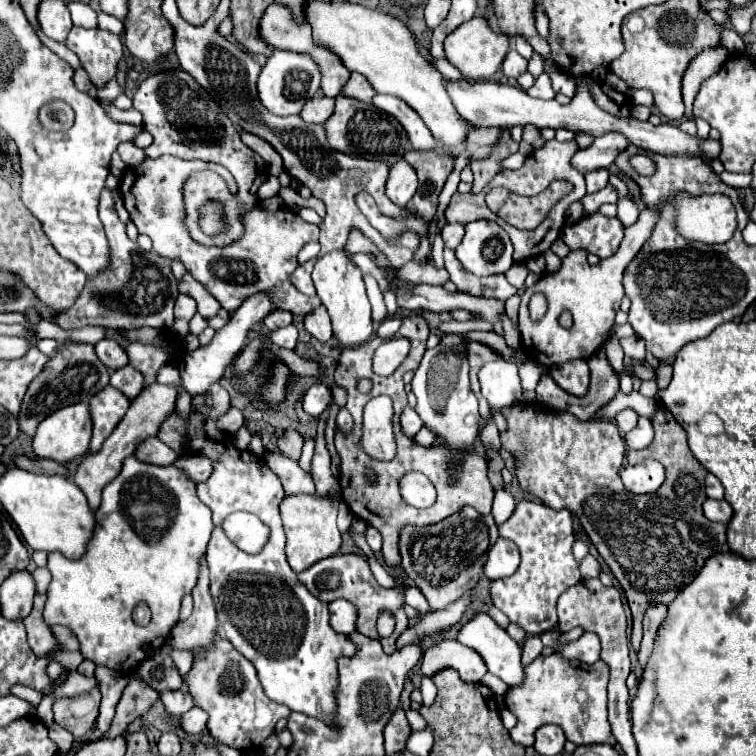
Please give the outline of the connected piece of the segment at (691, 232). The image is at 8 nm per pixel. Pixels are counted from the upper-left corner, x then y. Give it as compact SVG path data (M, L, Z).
M676 195L672 199L678 211L678 231L690 241L708 245L726 243L736 229L736 211L726 195Z

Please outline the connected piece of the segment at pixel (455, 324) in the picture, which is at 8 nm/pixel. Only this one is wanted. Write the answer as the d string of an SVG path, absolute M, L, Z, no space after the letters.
M451 320L440 324L439 329L443 334L465 333L474 330L492 331L492 323L488 323L488 321L484 320L478 320L478 321L470 320L465 322Z

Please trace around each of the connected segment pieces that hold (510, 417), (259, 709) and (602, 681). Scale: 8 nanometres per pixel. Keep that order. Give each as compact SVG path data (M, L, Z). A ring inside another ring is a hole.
M520 403L504 409L506 421L508 421L508 431L502 433L502 445L514 455L522 457L522 463L516 467L516 477L522 485L524 491L532 493L538 497L544 505L552 509L570 509L582 523L586 535L598 549L600 557L606 561L618 583L622 585L630 611L632 611L632 621L634 629L630 635L632 647L640 647L642 639L642 617L644 609L648 607L650 601L660 601L664 591L680 591L686 587L694 575L702 569L704 561L716 553L716 551L726 551L726 525L724 523L712 523L704 517L702 513L702 503L706 501L706 491L704 491L704 477L706 469L692 457L688 445L686 445L686 433L680 427L680 423L672 417L672 413L658 403L654 415L652 415L652 425L654 425L654 441L642 449L642 451L628 451L624 438L618 433L616 423L612 421L580 421L570 413L546 413L540 403ZM625 456L628 461L644 461L644 459L656 459L666 467L666 481L662 487L656 491L656 495L650 495L650 511L638 509L640 497L632 495L630 491L624 489L622 479L620 479L620 468Z
M216 637L212 651L196 651L192 669L182 681L194 697L194 703L210 715L208 731L212 737L238 751L260 749L262 743L274 733L278 719L290 715L288 707L278 705L266 697L254 665L244 659L244 655L240 655L232 643L228 643L228 639L222 637Z
M540 655L526 667L526 681L522 687L508 689L506 707L518 717L514 729L510 729L510 737L514 743L522 747L534 744L534 731L542 725L554 723L560 725L576 747L580 745L616 745L616 739L610 731L610 723L606 719L606 685L608 685L608 665L598 661L594 665L586 663L570 663L562 655ZM578 691L586 691L586 703L576 699Z

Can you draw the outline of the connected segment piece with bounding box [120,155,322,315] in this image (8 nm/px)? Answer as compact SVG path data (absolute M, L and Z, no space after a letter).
M162 155L158 159L146 159L144 165L140 169L130 169L134 171L134 181L126 187L126 173L122 177L122 183L120 183L120 193L124 197L124 207L128 209L130 213L130 219L136 223L138 231L148 235L154 243L154 251L166 259L180 259L186 267L186 271L196 279L200 281L206 291L228 311L236 311L240 307L240 303L244 303L246 297L250 295L256 295L256 293L270 293L272 297L272 303L276 309L286 309L294 315L306 315L310 311L314 311L316 307L320 307L320 299L318 297L306 297L302 295L300 291L296 291L292 287L292 283L288 281L288 273L292 273L296 269L296 249L300 251L308 241L312 239L318 239L318 225L310 225L306 223L298 213L294 213L292 209L288 207L282 207L278 209L276 213L270 213L270 211L264 211L262 207L254 207L246 217L244 217L244 225L246 225L246 231L244 231L244 237L236 243L232 243L230 247L224 247L224 249L218 249L218 247L204 247L200 243L196 243L194 239L190 239L182 219L184 219L184 211L182 211L182 183L184 179L188 179L190 171L202 171L202 169L212 169L220 175L224 175L226 183L228 183L228 171L220 165L214 165L214 163L206 163L206 161L184 161L184 159L178 159L178 157L172 157L172 155Z

